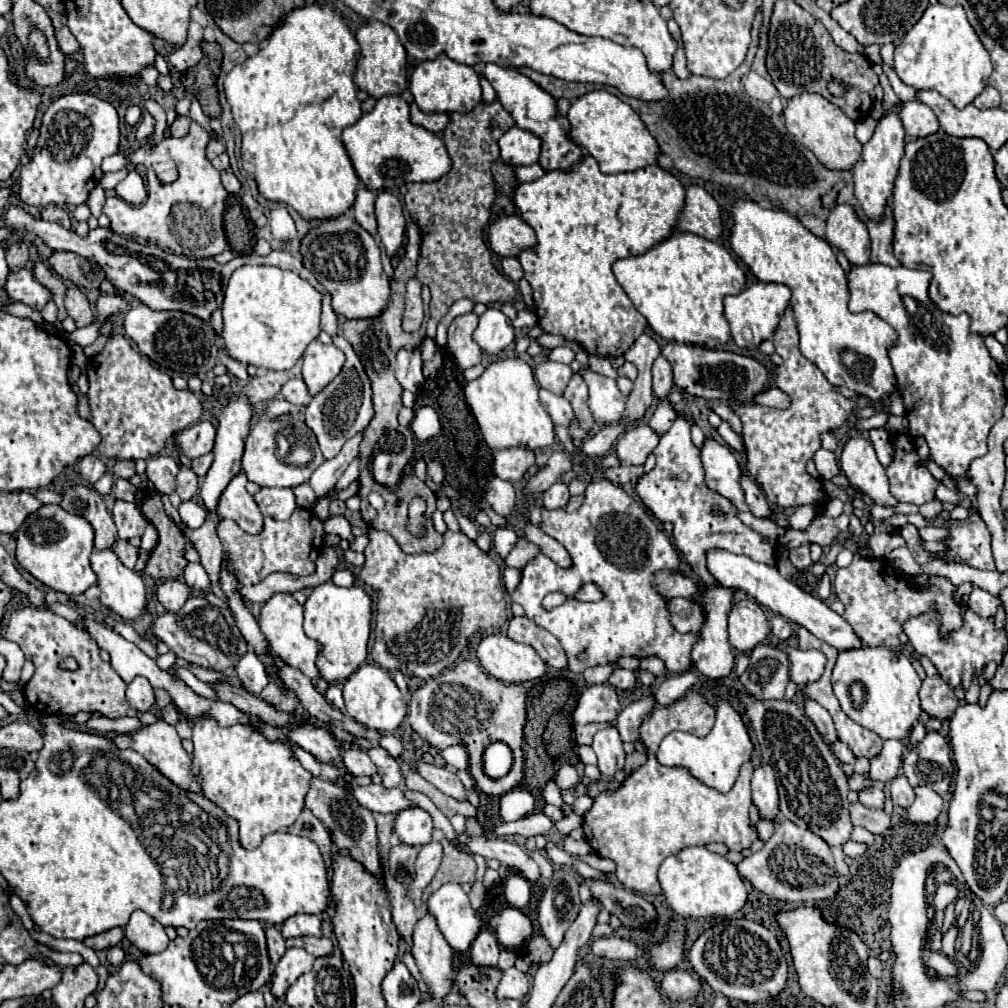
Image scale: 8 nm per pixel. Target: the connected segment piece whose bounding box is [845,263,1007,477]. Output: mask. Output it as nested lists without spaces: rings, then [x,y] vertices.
[[[881,263],[851,265],[847,275],[847,287],[851,293],[849,311],[873,311],[897,333],[897,341],[889,347],[889,359],[897,377],[897,391],[901,393],[909,419],[909,433],[921,435],[927,439],[931,449],[931,459],[943,467],[949,475],[961,477],[967,475],[973,459],[987,453],[987,437],[991,427],[1003,417],[1003,407],[1007,403],[1007,391],[1003,385],[1003,371],[989,355],[983,339],[979,335],[967,333],[969,315],[961,313],[953,317],[939,311],[929,295],[927,287],[931,273],[927,269],[907,269],[903,265],[889,267]]]

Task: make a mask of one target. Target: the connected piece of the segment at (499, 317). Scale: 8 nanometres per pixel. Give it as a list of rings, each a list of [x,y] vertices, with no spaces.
[[[489,307],[481,317],[479,325],[473,333],[473,339],[485,353],[499,353],[513,343],[513,327],[511,319],[505,317],[499,309]]]

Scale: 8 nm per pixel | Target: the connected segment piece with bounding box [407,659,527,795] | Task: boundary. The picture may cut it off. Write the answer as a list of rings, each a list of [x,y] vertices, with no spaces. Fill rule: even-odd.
[[[465,659],[441,673],[435,679],[429,679],[419,687],[409,703],[407,713],[409,725],[435,749],[445,749],[449,745],[465,745],[469,751],[469,771],[475,779],[475,787],[485,795],[503,795],[509,789],[517,787],[523,781],[521,773],[521,741],[523,727],[527,721],[525,711],[525,689],[517,683],[503,683],[495,677],[489,677],[479,663]],[[503,741],[513,751],[513,767],[503,779],[491,779],[483,771],[483,751],[489,743]]]

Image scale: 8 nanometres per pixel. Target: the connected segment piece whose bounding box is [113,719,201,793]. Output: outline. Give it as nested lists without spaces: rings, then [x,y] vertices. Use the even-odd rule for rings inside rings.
[[[157,719],[153,725],[141,727],[133,735],[115,735],[113,741],[115,741],[115,745],[119,749],[127,749],[129,747],[129,749],[141,753],[151,765],[155,765],[167,779],[171,779],[181,789],[187,789],[187,791],[193,791],[193,793],[201,793],[201,785],[191,775],[191,755],[187,755],[187,751],[183,749],[175,727],[165,723],[163,719]]]

